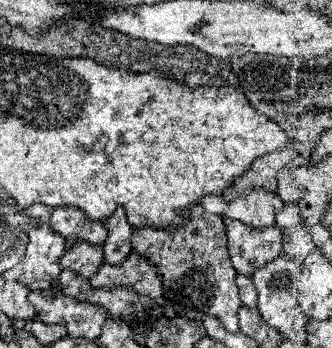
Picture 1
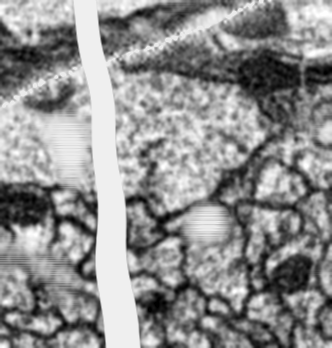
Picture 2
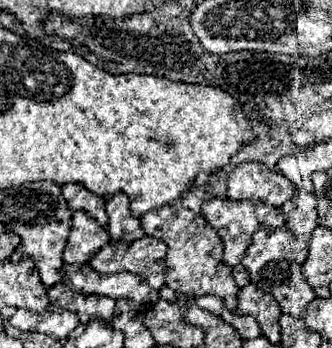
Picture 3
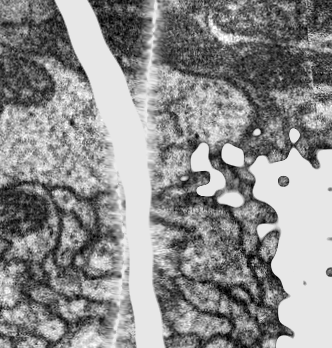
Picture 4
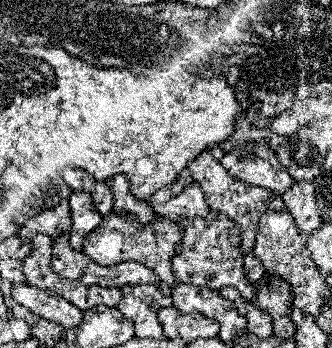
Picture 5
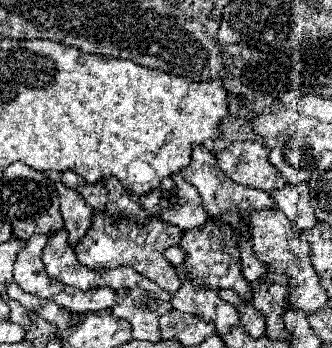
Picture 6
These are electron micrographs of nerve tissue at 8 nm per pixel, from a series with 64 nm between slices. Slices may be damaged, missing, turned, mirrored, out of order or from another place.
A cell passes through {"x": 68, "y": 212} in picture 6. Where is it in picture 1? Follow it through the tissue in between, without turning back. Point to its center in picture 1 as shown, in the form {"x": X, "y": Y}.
{"x": 86, "y": 260}

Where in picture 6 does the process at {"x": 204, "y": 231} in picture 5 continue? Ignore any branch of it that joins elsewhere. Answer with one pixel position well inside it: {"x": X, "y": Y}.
{"x": 213, "y": 261}

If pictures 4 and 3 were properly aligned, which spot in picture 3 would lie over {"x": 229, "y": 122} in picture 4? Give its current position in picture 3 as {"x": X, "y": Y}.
{"x": 218, "y": 131}

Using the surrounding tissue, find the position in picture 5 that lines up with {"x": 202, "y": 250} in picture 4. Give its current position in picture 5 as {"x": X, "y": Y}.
{"x": 188, "y": 255}

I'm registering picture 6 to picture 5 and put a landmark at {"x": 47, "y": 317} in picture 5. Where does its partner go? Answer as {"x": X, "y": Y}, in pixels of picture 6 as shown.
{"x": 42, "y": 322}

